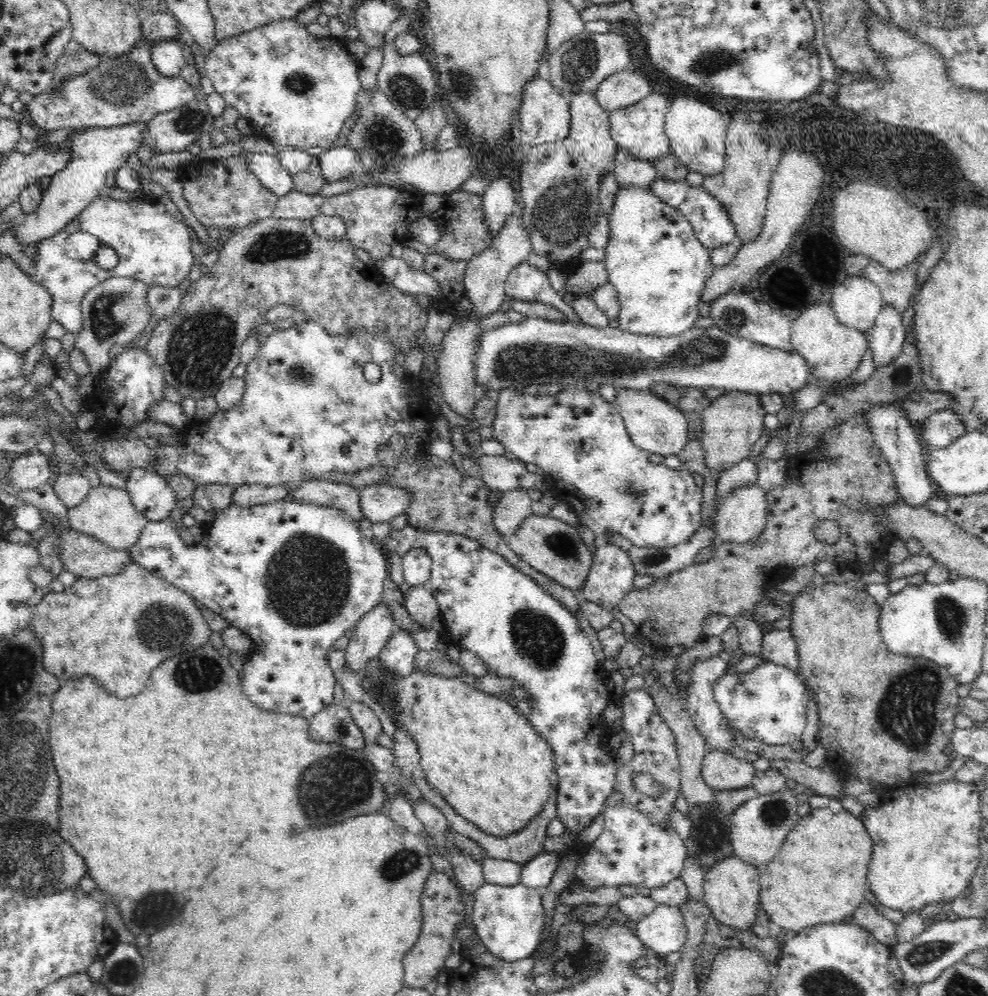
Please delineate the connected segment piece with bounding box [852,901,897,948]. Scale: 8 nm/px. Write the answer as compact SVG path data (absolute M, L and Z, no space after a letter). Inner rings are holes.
M867 901L860 904L852 914L853 923L856 923L858 927L862 927L866 931L870 931L880 943L893 948L897 943L897 924L882 915L876 905L876 902L868 903Z

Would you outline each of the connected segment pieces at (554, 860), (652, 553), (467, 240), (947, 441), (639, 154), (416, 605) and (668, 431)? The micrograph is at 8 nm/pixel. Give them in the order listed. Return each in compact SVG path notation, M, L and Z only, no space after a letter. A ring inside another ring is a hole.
M545 852L530 859L520 873L519 883L528 888L536 888L541 891L550 884L552 875L567 852Z
M717 509L714 510L714 513L707 526L702 521L697 531L685 543L673 547L638 548L633 544L628 544L628 540L614 536L614 534L612 534L612 542L624 548L630 555L636 574L647 574L655 579L662 578L692 565L694 558L717 539L715 531Z
M456 189L444 195L442 206L428 216L437 222L441 231L441 239L435 246L437 254L449 260L470 261L474 256L487 250L492 243L493 235L484 222L483 200L480 195L470 194Z
M952 409L934 412L918 428L926 451L946 448L967 433L964 421Z
M652 93L634 104L609 113L610 132L617 146L636 158L650 162L667 155L671 151L671 144L665 131L665 116L669 104L662 94Z
M412 585L405 594L405 607L410 617L425 630L430 629L432 619L439 614L439 606L431 587Z
M619 388L616 390L613 404L621 414L634 444L646 453L661 454L663 457L670 454L678 456L679 452L690 440L689 424L684 413L651 390Z

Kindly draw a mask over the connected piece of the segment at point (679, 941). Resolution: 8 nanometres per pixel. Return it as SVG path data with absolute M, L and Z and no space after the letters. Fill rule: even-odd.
M659 904L634 927L645 946L664 957L679 952L687 941L687 926L677 906Z

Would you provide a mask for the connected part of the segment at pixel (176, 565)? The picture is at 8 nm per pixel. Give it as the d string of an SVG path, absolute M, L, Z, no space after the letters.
M287 497L276 502L256 505L252 507L240 507L236 504L213 513L213 519L208 526L203 528L203 535L199 543L188 545L179 535L179 530L172 526L168 519L161 521L148 521L140 538L132 548L132 562L140 564L154 576L167 580L180 590L187 592L200 605L225 618L228 624L241 630L248 638L254 641L252 652L241 671L242 689L249 700L258 704L262 710L276 712L277 714L292 714L302 716L309 720L318 712L328 708L334 703L334 685L338 682L328 664L328 651L335 640L342 635L351 633L353 626L364 616L365 612L372 610L382 600L383 586L388 574L388 557L382 544L373 539L365 538L359 530L359 523L347 515L344 511L336 508L322 507L318 504L299 504L292 498Z

